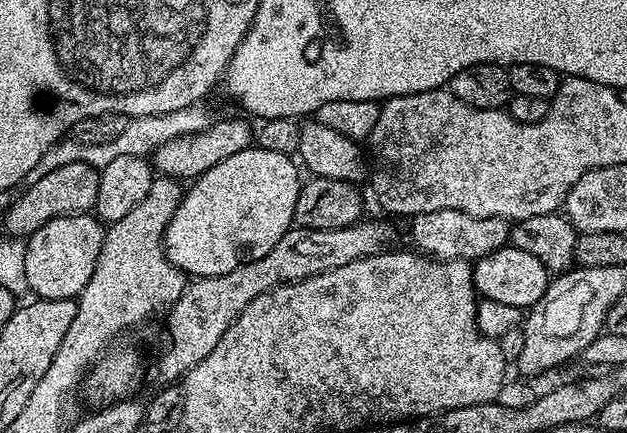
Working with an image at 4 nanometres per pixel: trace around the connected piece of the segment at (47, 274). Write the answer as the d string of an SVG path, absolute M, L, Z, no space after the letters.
M88 214L57 216L41 228L35 229L31 242L25 248L29 291L39 299L76 299L87 285L87 281L91 281L91 273L95 273L97 256L99 249L103 249L105 232L106 228Z

